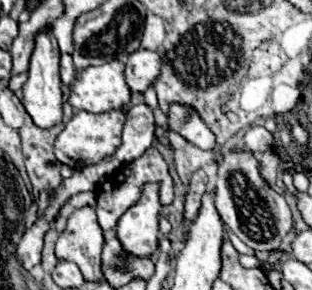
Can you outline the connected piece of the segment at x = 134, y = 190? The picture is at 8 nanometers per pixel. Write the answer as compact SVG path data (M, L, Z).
M148 148L148 152L144 152L144 156L140 160L134 160L132 164L126 164L121 169L118 168L114 174L110 174L106 180L100 185L100 190L96 193L97 199L97 219L100 228L106 232L112 232L116 228L118 218L130 208L134 206L140 196L142 196L142 186L146 183L160 182L160 202L162 204L170 204L174 198L174 183L170 176L169 170L166 170L166 162L162 160L162 156L154 150Z

